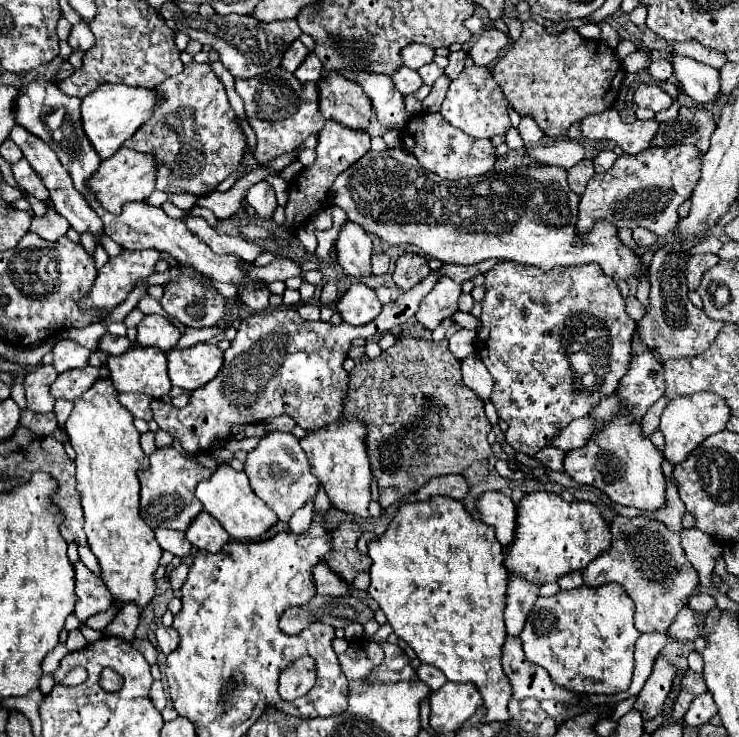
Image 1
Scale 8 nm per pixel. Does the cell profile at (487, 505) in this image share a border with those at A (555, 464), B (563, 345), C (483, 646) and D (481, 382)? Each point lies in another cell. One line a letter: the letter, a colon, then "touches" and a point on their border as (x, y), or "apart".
A: apart
B: apart
C: touches (495, 532)
D: apart

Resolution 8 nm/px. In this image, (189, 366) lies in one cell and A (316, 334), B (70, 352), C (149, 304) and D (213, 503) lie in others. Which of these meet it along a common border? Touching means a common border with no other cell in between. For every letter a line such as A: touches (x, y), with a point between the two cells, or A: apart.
A: touches (214, 377)
B: apart
C: apart
D: apart

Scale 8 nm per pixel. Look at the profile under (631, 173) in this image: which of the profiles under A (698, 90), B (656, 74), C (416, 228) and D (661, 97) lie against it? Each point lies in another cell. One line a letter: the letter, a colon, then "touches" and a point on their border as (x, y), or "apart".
A: apart
B: apart
C: touches (593, 221)
D: apart

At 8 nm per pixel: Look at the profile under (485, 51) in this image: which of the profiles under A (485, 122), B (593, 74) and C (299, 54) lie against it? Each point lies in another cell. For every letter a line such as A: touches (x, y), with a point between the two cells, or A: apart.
A: touches (481, 66)
B: touches (502, 51)
C: apart

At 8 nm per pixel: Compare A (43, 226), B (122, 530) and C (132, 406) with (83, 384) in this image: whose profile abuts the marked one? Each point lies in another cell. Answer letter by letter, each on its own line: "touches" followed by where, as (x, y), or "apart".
A: apart
B: touches (90, 387)
C: apart

